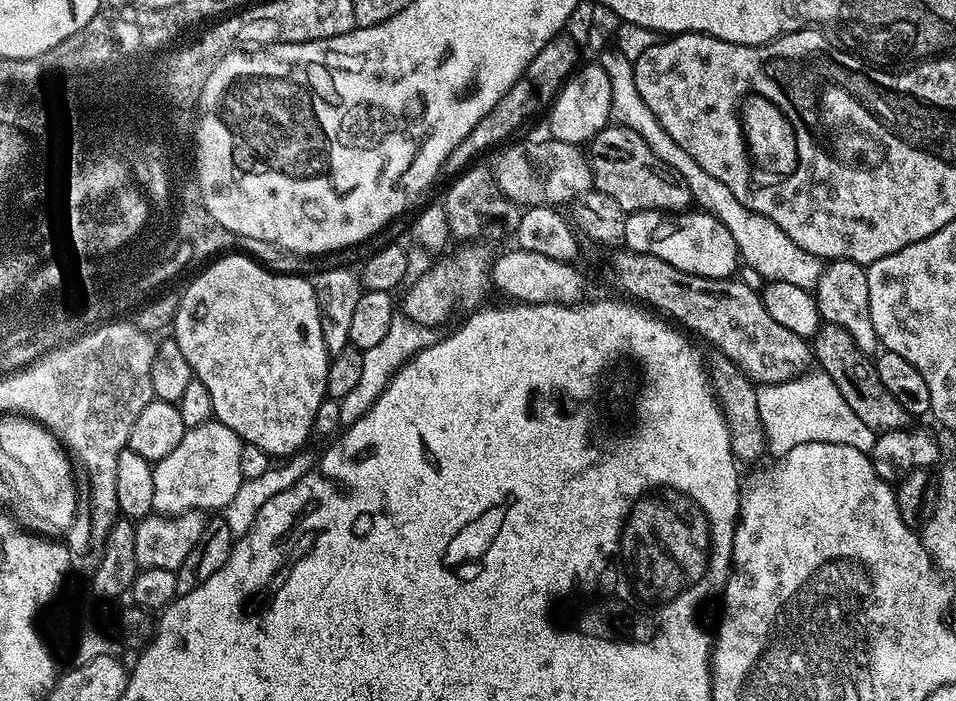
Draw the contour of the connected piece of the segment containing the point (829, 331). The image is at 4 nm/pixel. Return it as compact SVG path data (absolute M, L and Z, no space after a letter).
M824 324L816 335L811 337L810 347L819 371L825 372L833 379L834 385L838 386L838 391L845 398L847 405L875 433L893 432L909 423L908 412L902 410L894 394L890 394L886 386L882 386L882 378L878 378L873 357L863 352L854 342L854 338L850 338L850 334L842 330L842 326Z

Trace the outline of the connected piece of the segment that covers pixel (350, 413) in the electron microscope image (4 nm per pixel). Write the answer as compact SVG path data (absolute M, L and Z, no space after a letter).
M397 314L390 324L389 331L385 337L363 352L361 380L346 394L346 398L340 401L339 420L341 427L348 427L365 416L372 408L377 398L385 392L386 386L392 381L396 372L413 359L423 349L435 344L438 336L434 334L429 325L418 324L407 320L403 315Z

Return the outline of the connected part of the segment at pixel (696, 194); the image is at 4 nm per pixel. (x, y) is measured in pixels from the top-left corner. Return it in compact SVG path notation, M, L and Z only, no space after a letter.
M612 46L607 47L598 54L598 63L606 70L607 77L610 79L611 110L609 117L619 127L634 130L634 134L642 137L646 146L650 146L656 159L671 168L683 180L685 186L692 191L693 201L703 211L716 216L718 222L722 222L722 226L726 226L726 230L730 230L730 234L734 234L736 251L743 263L745 260L758 275L765 276L763 278L765 281L790 282L794 286L802 286L809 290L815 289L822 267L820 257L803 252L778 225L770 222L762 214L750 211L742 202L738 202L738 198L734 198L734 194L730 194L730 186L726 186L722 182L718 182L718 178L706 174L706 170L702 170L702 166L698 166L698 162L694 162L694 158L690 158L690 154L686 154L686 150L682 150L678 146L678 142L674 142L674 138L670 138L670 134L666 134L666 130L662 130L658 118L654 118L654 114L642 100L642 96L634 84L634 62L631 57L612 48Z

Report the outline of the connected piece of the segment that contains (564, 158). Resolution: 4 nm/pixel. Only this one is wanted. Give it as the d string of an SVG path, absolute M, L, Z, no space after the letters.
M545 138L545 140L524 140L521 144L509 143L504 153L494 161L495 182L503 197L518 206L562 206L593 191L592 162L589 153L581 145Z

